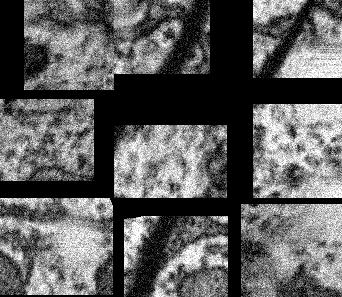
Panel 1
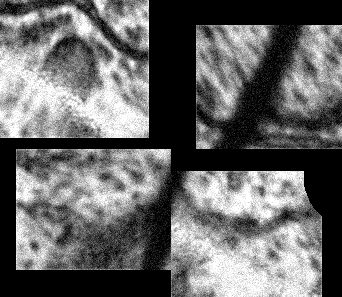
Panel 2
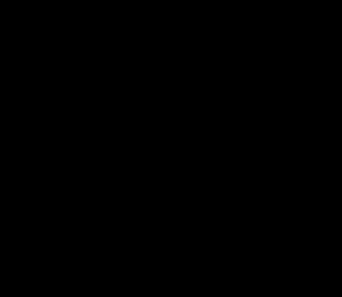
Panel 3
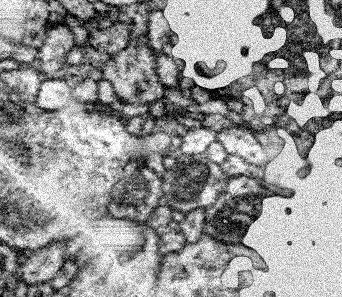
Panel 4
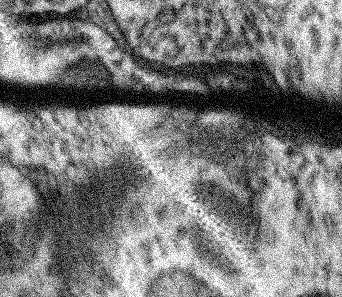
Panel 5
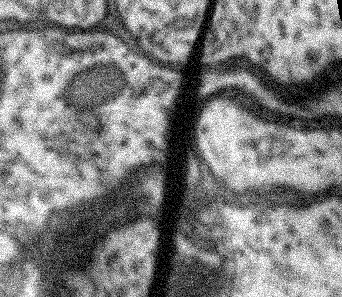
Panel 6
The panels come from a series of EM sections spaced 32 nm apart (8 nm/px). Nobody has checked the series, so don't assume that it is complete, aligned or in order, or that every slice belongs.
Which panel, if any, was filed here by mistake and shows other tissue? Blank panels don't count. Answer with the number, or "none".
4

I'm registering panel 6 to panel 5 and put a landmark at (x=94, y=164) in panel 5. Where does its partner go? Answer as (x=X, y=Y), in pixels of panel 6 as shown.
(x=82, y=203)

